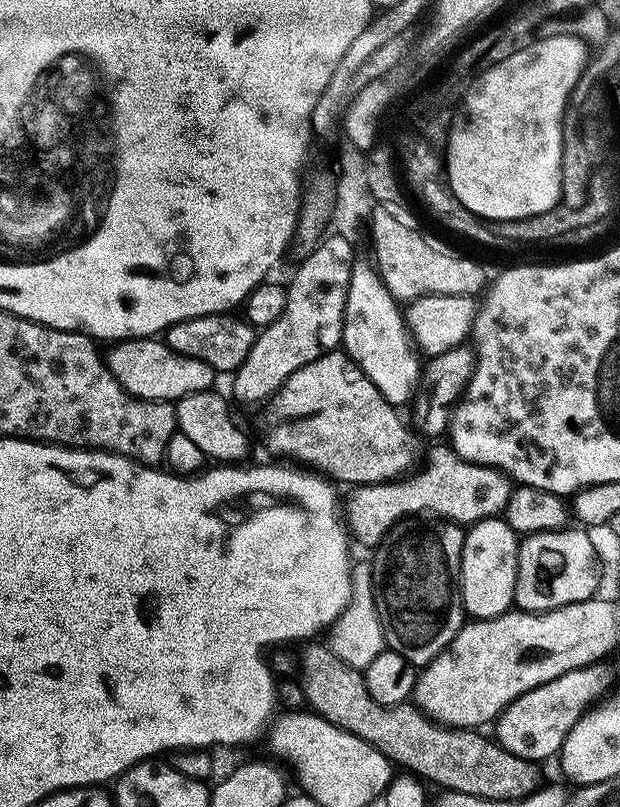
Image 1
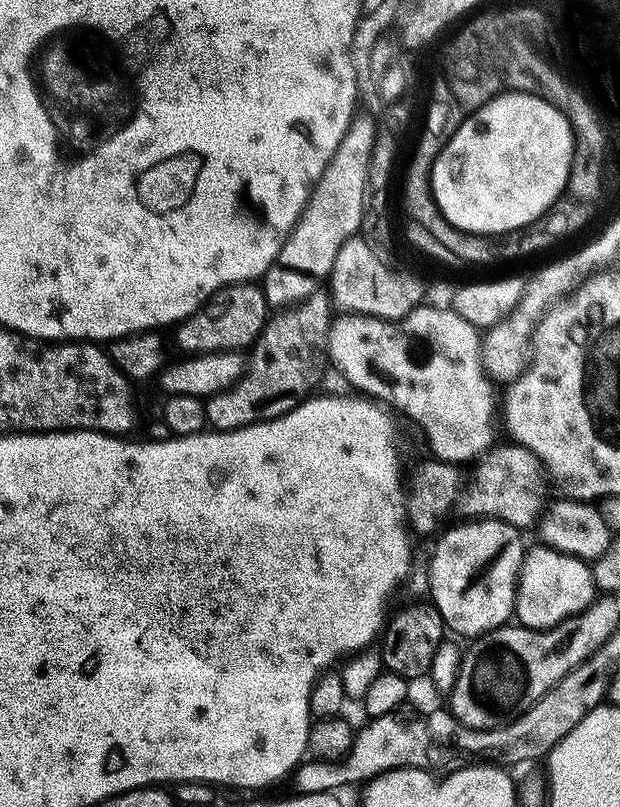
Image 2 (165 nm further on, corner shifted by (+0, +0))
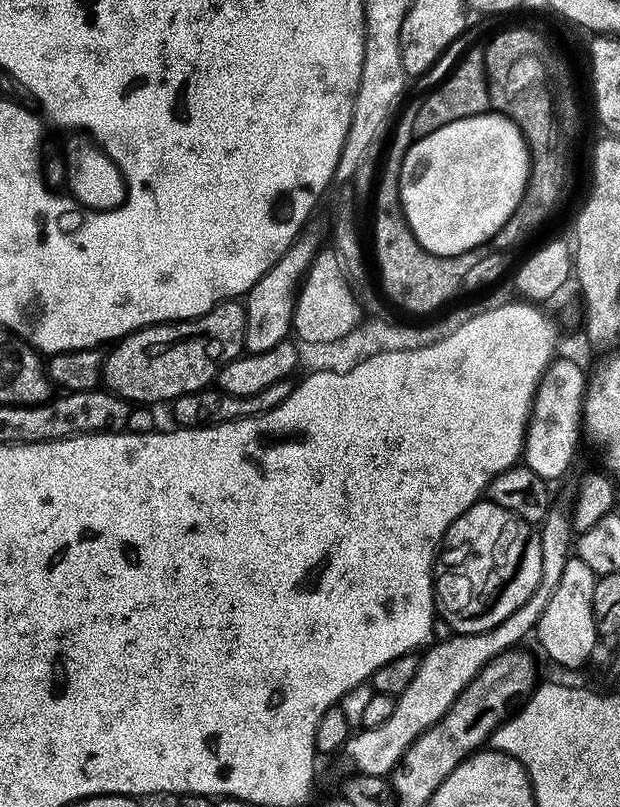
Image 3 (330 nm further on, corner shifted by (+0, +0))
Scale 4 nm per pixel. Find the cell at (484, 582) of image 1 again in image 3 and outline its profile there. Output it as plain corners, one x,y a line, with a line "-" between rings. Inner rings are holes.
477,502
473,508
469,508
466,514
462,514
450,526
450,530
444,536
442,551
434,565
434,591
436,594
436,611
439,619
444,620
453,628
456,636
480,636
483,632
493,632
494,629
500,628
516,612
520,612
533,598
535,590
538,589
539,582
542,580
543,552
540,545
540,536
534,531
533,525
526,523
525,520
508,512
502,505
495,502

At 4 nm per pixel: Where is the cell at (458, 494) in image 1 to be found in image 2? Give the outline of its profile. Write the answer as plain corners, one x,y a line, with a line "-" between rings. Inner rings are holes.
506,444
504,448
498,446
488,452
478,466
476,487
473,489
471,487
467,491
462,502
462,510
464,508
469,515
467,517
472,520
495,519
505,524
512,524
521,530
529,530
530,527
533,529
540,522
548,504
548,501
546,502
548,496
546,478
548,479
548,476
540,459
520,445

